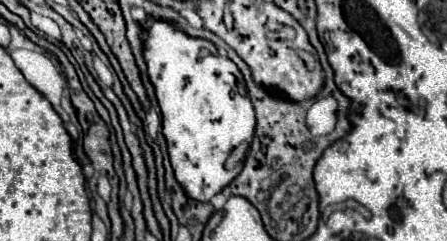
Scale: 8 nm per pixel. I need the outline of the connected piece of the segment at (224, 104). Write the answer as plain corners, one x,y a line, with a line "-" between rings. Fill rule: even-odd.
149,17
149,23
151,25
145,35
145,63
147,63
149,81
155,89
155,97
161,109
163,135
167,141
169,161
171,161
175,179
183,187
185,195
195,201
209,203
243,169
243,161
227,169
227,159
231,157
235,147
243,143
251,145
256,126
255,111
253,111
251,99
243,93
245,91
243,75
239,73
237,65
229,57
217,55
217,47
211,41
189,37
173,21

